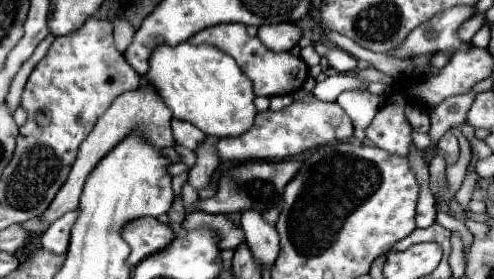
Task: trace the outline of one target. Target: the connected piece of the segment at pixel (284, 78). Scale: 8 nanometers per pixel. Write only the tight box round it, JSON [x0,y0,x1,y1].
[188,23,308,97]

